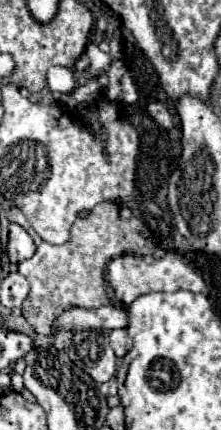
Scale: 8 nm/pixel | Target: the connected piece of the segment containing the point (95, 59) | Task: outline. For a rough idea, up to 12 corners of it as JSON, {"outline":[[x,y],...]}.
{"outline":[[95,44],[87,46],[89,74],[97,76],[113,62],[111,54]]}

